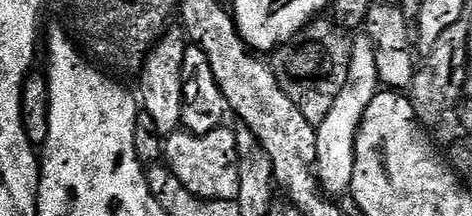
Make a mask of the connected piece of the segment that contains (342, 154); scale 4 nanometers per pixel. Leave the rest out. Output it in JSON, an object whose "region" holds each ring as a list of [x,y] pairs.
{"region":[[[366,35],[356,36],[351,42],[351,62],[349,63],[349,79],[345,79],[345,87],[341,87],[341,95],[337,95],[337,103],[329,110],[329,115],[316,128],[317,163],[315,174],[319,177],[319,186],[328,195],[346,194],[353,179],[353,163],[355,162],[355,140],[363,122],[369,103],[373,103],[375,94],[380,92],[377,75],[377,59],[373,55],[373,43]]]}

